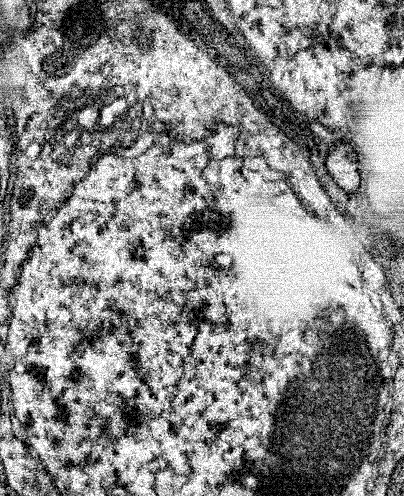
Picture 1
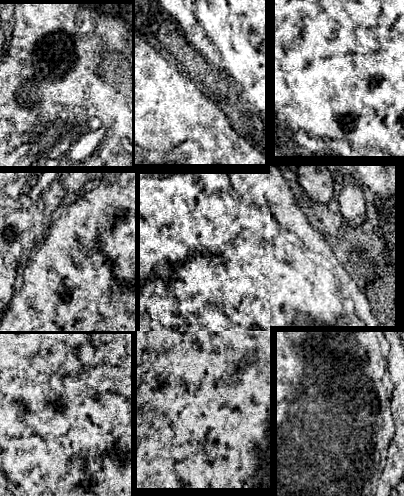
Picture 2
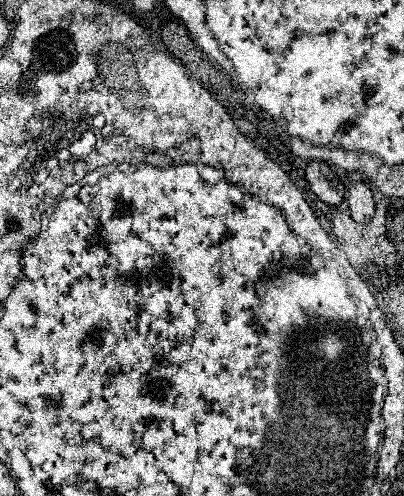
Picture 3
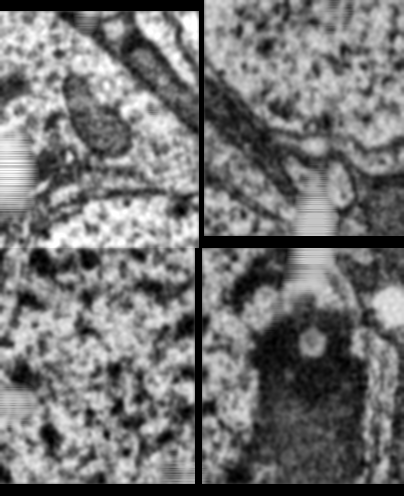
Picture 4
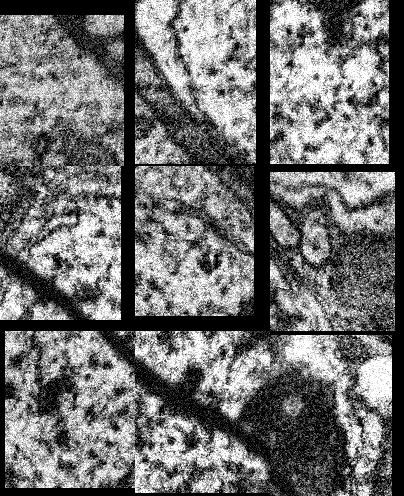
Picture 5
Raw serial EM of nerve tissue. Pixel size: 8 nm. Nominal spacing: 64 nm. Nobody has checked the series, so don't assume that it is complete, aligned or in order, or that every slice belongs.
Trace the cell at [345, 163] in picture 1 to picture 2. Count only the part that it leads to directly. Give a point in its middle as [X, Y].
[315, 180]

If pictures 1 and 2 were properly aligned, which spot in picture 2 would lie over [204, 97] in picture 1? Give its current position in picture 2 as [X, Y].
[179, 121]

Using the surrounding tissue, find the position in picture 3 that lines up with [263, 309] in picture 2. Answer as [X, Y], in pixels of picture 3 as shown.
[258, 301]

